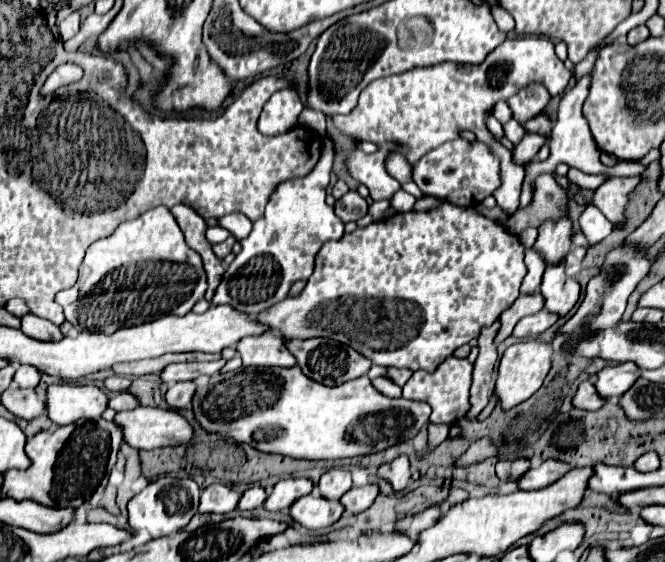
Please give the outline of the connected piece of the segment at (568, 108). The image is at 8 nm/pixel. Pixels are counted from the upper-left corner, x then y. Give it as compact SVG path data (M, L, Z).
M590 74L582 76L570 90L566 90L562 94L562 100L560 100L560 106L558 106L558 120L552 128L552 136L550 136L550 146L552 146L552 152L550 152L550 158L544 160L544 162L528 162L526 164L526 178L524 178L524 194L520 196L519 208L528 206L530 198L532 198L532 186L534 186L534 180L538 174L542 172L554 172L554 168L564 162L568 164L570 168L578 168L580 172L584 174L602 174L602 172L608 172L612 176L640 176L646 166L644 164L638 164L638 162L626 162L626 164L616 164L612 168L604 166L598 158L600 158L600 150L596 148L596 142L592 140L592 134L590 134L590 128L588 128L588 122L584 120L582 116L582 104L584 100L588 98L588 88L590 88Z

